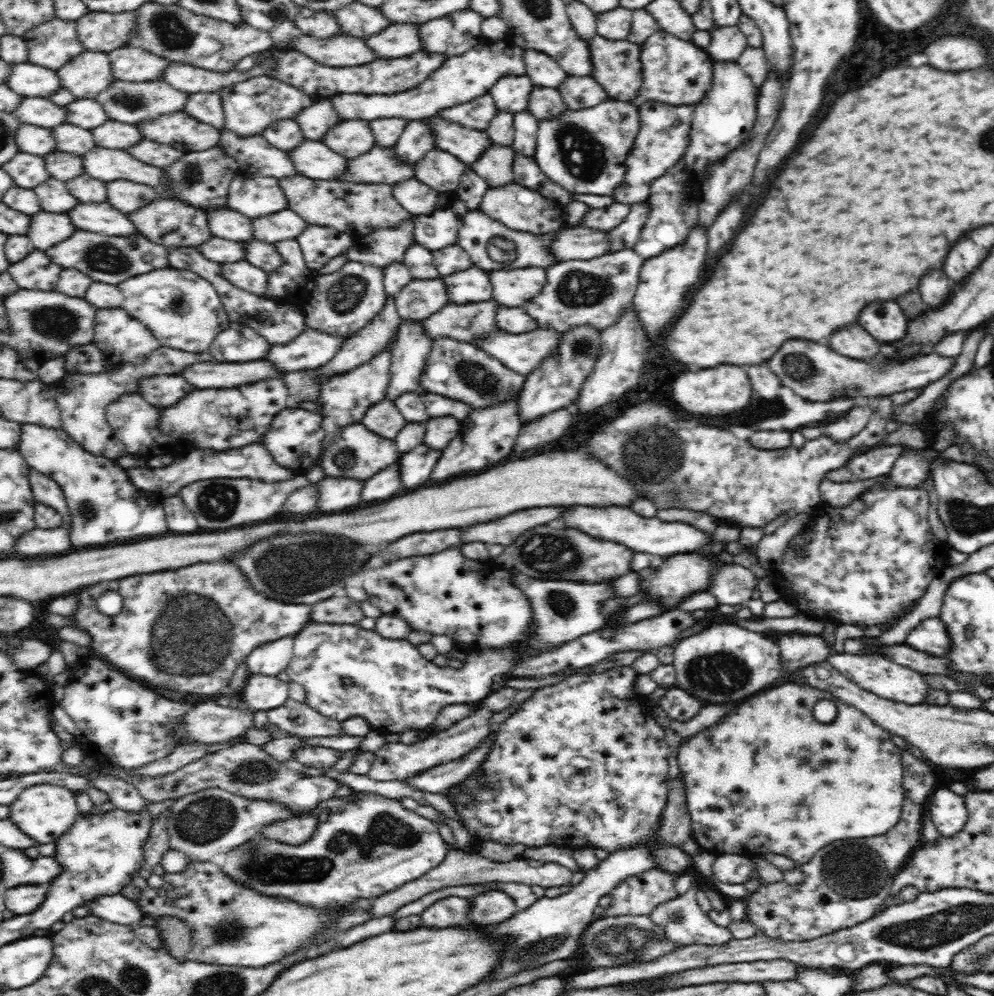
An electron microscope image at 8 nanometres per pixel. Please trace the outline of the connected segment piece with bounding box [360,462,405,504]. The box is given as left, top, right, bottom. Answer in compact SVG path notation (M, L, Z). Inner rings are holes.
M396 462L366 479L360 497L362 497L362 504L371 504L374 500L386 500L398 494L400 490L405 489L402 488L402 481L400 481L400 465Z

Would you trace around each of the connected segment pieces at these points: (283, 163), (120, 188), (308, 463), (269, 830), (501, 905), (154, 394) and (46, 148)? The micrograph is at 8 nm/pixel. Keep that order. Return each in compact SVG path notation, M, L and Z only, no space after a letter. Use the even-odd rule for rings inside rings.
M225 126L220 131L218 145L225 154L236 159L243 174L263 175L278 180L299 175L287 152L272 146L261 134L238 137Z
M128 180L107 182L106 189L108 202L120 212L134 212L158 198L150 186Z
M292 404L274 416L262 445L279 465L296 471L296 474L304 474L321 456L324 438L323 416Z
M307 814L307 816L298 816L286 818L286 820L276 820L260 830L259 835L283 842L284 844L293 844L300 846L308 842L314 834L319 824L318 814Z
M486 892L476 898L472 898L472 912L470 920L486 926L486 924L498 924L506 918L510 918L516 912L516 902L504 894L504 892Z
M149 376L139 382L139 393L146 402L158 408L166 408L178 402L180 396L194 390L182 376Z
M21 124L16 130L15 141L19 152L38 157L57 150L56 139L51 129L32 124Z

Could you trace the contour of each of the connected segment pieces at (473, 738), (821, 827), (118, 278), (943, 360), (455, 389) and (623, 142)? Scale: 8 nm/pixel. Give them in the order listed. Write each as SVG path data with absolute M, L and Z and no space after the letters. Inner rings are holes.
M475 705L472 713L463 720L455 722L448 730L438 731L435 735L415 742L414 744L402 744L400 742L388 742L374 752L374 762L370 766L370 779L375 781L408 781L410 778L427 772L428 768L446 764L450 760L458 759L471 750L474 750L487 736L494 731L495 726L490 723L492 711Z
M782 683L750 696L743 700L740 706L730 712L726 718L722 718L714 726L708 727L700 734L682 741L682 746L678 748L677 759L681 770L680 776L683 776L683 782L686 786L686 805L688 805L688 813L692 817L692 838L701 850L715 856L722 854L748 856L748 852L756 854L756 856L764 856L764 854L774 852L774 854L784 854L798 864L804 864L804 862L810 862L812 856L820 848L828 846L834 840L868 838L868 836L886 834L900 820L900 810L902 810L902 800L904 800L902 750L892 743L891 737L892 735L886 729L866 717L862 710L841 702L838 697L828 691L808 685ZM821 700L834 702L838 709L838 715L831 722L822 723L814 717L814 707Z
M77 230L76 234L72 234L72 238L68 238L66 242L58 242L57 245L52 246L52 250L48 249L46 254L52 258L52 262L60 264L62 268L76 268L86 276L90 276L94 282L108 282L108 284L120 284L126 278L168 266L168 250L164 246L146 240L144 236L114 238L114 236Z
M788 340L784 346L768 360L770 368L784 386L792 388L804 400L810 402L832 402L838 398L856 398L856 396L891 395L912 388L923 389L938 378L946 376L952 370L955 357L944 357L939 354L920 356L904 362L888 362L888 364L866 364L862 360L852 360L836 354L824 344L810 340ZM790 358L798 360L790 364Z
M438 337L433 340L419 385L425 389L426 393L439 394L462 401L470 405L472 409L483 409L518 395L525 377L523 374L510 370L492 355L480 350L472 343Z
M609 99L592 108L566 109L558 116L539 122L534 159L542 173L568 193L611 196L616 184L620 180L624 181L627 172L626 160L639 128L639 112L636 106L629 102Z

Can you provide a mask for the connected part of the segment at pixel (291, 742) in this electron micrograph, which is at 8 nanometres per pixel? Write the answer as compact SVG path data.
M268 723L265 729L272 734L272 740L266 742L261 747L274 761L290 762L290 760L294 759L294 750L308 747L308 744L304 743L306 737L287 733L272 723Z

